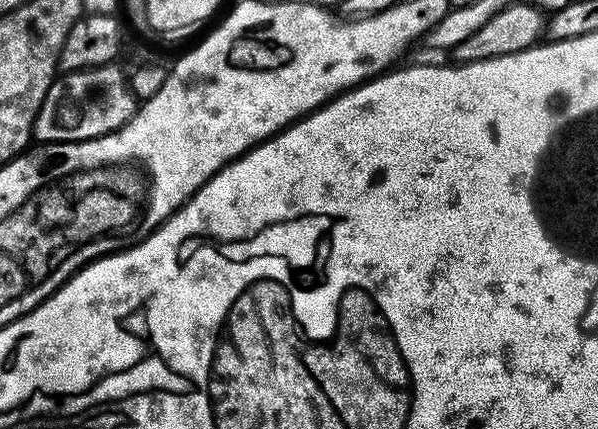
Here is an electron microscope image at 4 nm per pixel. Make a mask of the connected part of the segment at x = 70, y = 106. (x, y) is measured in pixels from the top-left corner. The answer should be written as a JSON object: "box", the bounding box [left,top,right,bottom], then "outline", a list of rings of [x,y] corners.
{"box":[33,64,136,144],"outline":[[[118,64],[93,66],[90,69],[63,73],[55,77],[54,82],[48,88],[48,96],[44,96],[44,104],[40,104],[40,112],[34,121],[33,137],[42,144],[87,142],[93,138],[116,132],[124,124],[128,124],[135,113],[136,99],[133,90],[130,89],[127,71],[122,71]]]}

